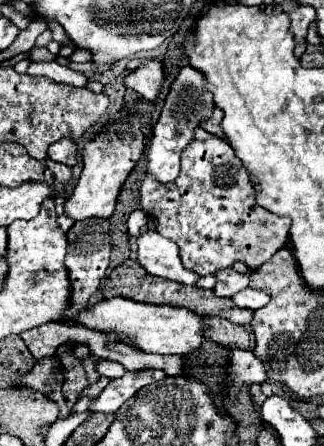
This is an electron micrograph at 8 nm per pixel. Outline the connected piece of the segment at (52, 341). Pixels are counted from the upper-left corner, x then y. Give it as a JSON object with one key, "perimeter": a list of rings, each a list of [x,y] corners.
{"perimeter":[[[58,321],[38,325],[36,329],[24,331],[20,337],[24,339],[26,347],[30,349],[30,353],[34,355],[36,361],[52,357],[62,343],[86,341],[88,345],[92,345],[92,355],[96,359],[106,359],[106,349],[108,349],[104,343],[104,333],[92,331],[84,325],[70,325],[70,331],[68,331],[68,327],[64,327]]]}

